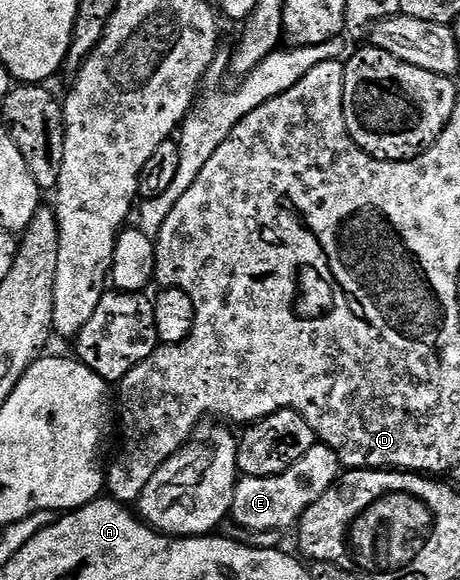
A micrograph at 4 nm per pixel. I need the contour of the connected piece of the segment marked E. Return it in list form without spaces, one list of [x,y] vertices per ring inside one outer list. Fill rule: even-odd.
[[[318,443],[310,451],[306,451],[306,455],[302,455],[302,459],[298,459],[298,463],[294,463],[294,467],[290,467],[286,471],[282,471],[273,477],[244,477],[237,482],[236,495],[232,504],[231,520],[236,520],[244,529],[253,529],[256,533],[272,533],[275,529],[288,529],[299,522],[300,517],[314,503],[318,503],[318,499],[322,499],[322,495],[328,488],[335,485],[340,474],[342,466],[336,452],[329,445]]]

